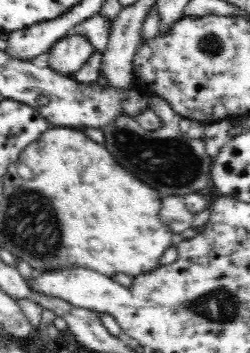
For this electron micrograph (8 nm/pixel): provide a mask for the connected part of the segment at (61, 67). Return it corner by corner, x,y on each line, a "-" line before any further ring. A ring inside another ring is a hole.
71,33
48,50
48,66
63,76
73,76
93,53
91,43
84,36

